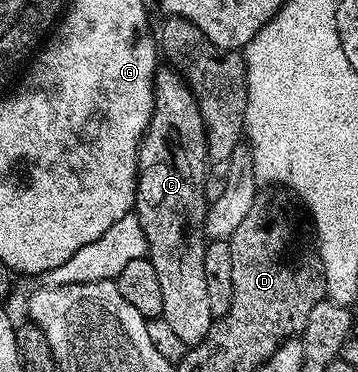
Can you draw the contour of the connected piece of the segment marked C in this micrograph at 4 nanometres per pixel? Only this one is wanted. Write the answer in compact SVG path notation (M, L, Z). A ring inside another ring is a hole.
M164 66L157 71L156 89L154 90L154 110L150 114L150 122L148 128L144 131L144 137L140 143L138 150L138 170L136 171L136 206L134 214L142 222L142 230L146 234L146 242L148 243L148 259L154 266L154 270L158 273L158 283L162 285L162 318L166 322L170 322L172 327L178 334L178 338L182 338L182 342L189 346L195 346L202 342L202 338L206 338L206 334L210 330L214 319L210 310L210 294L206 294L206 270L204 269L204 249L206 247L206 237L204 234L204 215L208 213L210 203L209 197L204 197L204 183L208 180L208 168L210 169L210 161L208 158L208 139L206 138L206 130L202 122L202 114L198 102L194 98L194 94L190 90L188 83L176 73L176 69L171 66Z

